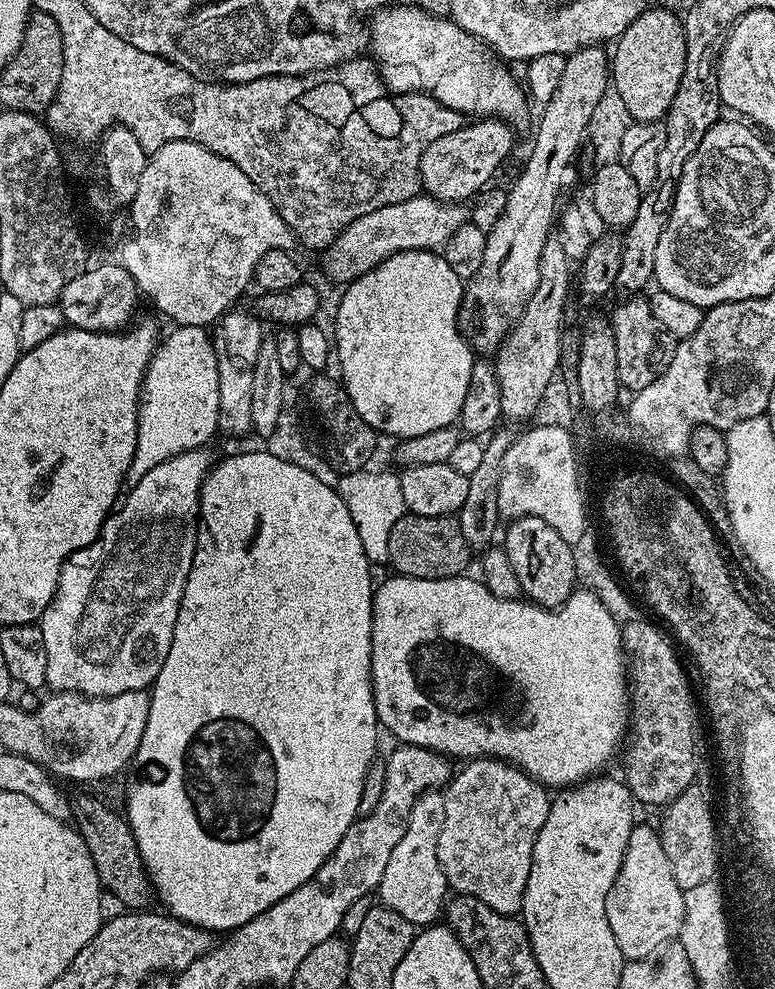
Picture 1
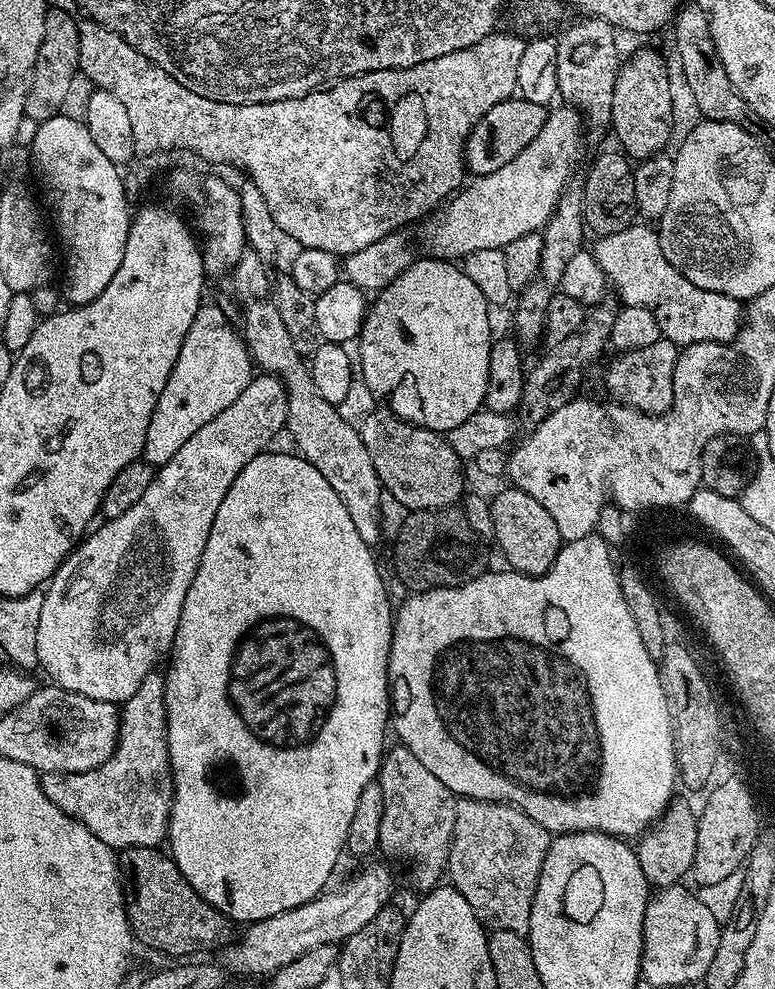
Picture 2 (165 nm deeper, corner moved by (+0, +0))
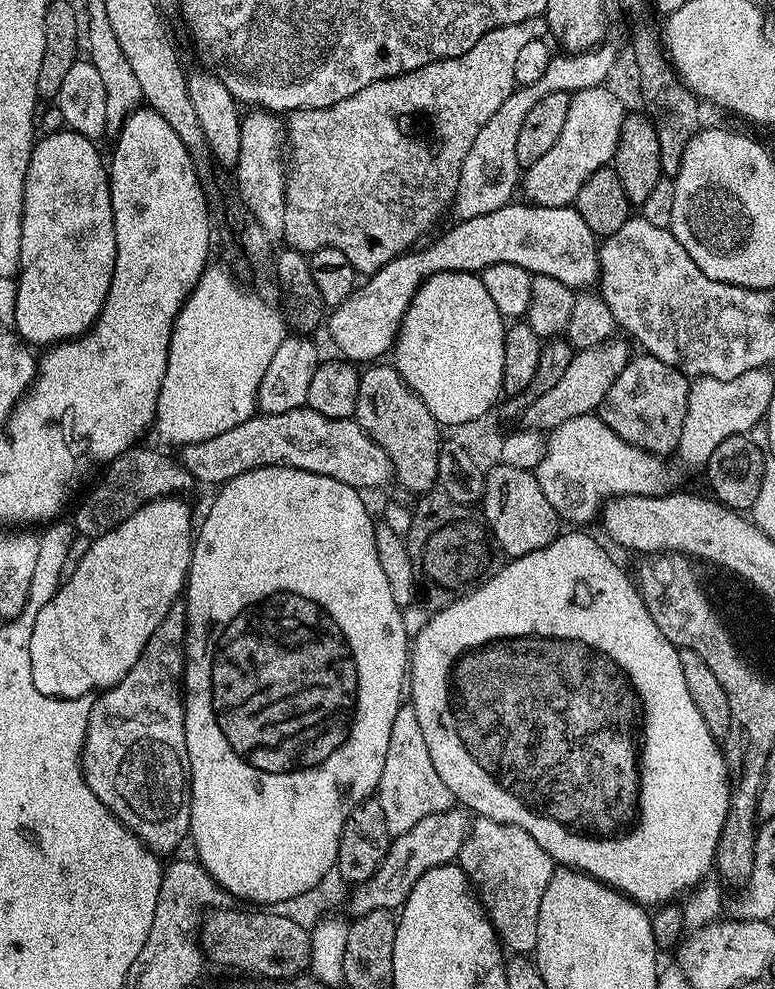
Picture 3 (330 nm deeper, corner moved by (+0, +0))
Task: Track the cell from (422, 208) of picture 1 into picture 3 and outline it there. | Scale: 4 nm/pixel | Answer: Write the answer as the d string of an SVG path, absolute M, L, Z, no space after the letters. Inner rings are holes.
M605 86L571 93L570 110L566 110L566 122L562 134L558 134L558 142L523 173L522 192L529 196L527 199L538 207L571 205L578 190L582 190L582 182L586 182L594 170L613 163L625 115L622 102Z

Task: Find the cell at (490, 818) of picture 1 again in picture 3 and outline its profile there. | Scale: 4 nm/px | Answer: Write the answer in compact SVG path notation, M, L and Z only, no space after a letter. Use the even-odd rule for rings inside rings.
M476 818L471 821L458 863L472 881L501 945L512 954L535 953L538 910L554 871L550 854L546 854L546 850L542 850L542 846L518 826Z

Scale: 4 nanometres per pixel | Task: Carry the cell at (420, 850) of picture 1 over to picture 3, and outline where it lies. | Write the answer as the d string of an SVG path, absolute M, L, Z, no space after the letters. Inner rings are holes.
M408 702L401 703L398 714L394 714L394 726L390 726L390 746L386 746L386 766L382 766L378 799L382 814L386 814L386 830L392 838L406 834L422 818L430 818L430 814L438 814L454 804L446 782L434 770L422 726L418 726L418 716Z

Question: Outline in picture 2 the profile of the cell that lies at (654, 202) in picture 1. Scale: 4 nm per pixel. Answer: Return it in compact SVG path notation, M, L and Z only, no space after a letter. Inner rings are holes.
M605 297L585 313L583 326L580 327L580 330L566 338L565 341L560 342L558 346L548 348L547 351L545 351L545 356L542 357L533 368L531 365L530 371L527 373L524 382L524 393L520 399L520 407L518 409L519 415L524 415L524 420L528 423L528 426L541 424L549 414L554 410L558 410L558 406L562 406L566 401L573 399L575 392L572 391L579 386L580 379L584 376L584 371L586 371L587 368L599 358L605 348L607 350L609 347L612 326L614 326L614 320L619 309L620 304L615 297Z

